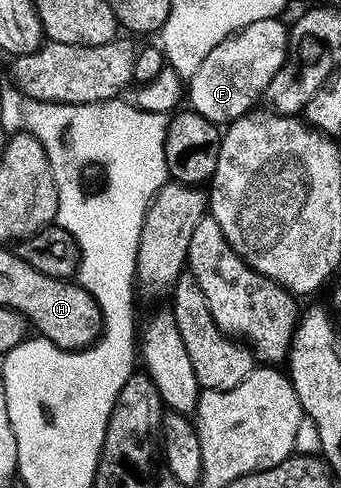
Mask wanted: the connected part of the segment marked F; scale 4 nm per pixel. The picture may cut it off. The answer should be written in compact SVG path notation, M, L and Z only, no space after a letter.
M269 17L263 21L253 21L243 29L219 42L207 58L203 59L194 76L187 80L187 104L190 109L209 119L218 126L228 126L234 120L246 115L258 99L264 97L266 88L283 66L289 53L289 29L286 21L278 17Z

